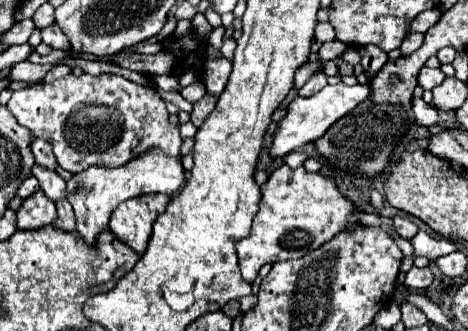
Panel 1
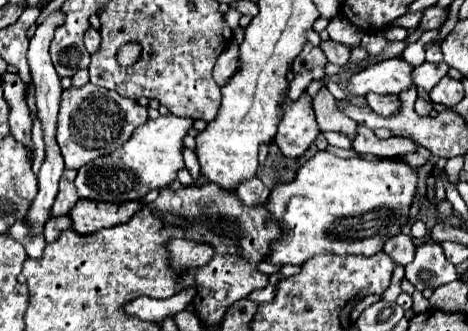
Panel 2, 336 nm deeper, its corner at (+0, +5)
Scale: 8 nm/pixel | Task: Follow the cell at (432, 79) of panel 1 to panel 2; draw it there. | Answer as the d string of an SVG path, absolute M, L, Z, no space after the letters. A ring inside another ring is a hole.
M424 62L420 66L416 66L412 70L412 82L418 86L418 88L424 88L426 92L430 92L442 76L446 76L448 72L448 64L446 62L438 62L438 64L432 64L432 62Z

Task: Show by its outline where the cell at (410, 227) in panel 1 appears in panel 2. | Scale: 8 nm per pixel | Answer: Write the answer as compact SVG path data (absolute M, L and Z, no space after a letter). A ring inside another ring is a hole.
M404 232L388 238L388 242L384 244L384 252L386 252L396 264L402 264L402 266L408 264L408 262L412 262L414 250L416 250L416 246L414 246L412 238L410 238L408 234L404 234Z

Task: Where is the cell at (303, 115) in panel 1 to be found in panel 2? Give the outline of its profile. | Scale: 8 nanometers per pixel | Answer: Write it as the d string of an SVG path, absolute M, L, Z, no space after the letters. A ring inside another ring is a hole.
M390 58L356 72L348 80L346 90L348 94L362 96L362 98L370 92L400 94L402 90L412 86L410 72L412 72L412 66L408 62L404 62L402 58Z

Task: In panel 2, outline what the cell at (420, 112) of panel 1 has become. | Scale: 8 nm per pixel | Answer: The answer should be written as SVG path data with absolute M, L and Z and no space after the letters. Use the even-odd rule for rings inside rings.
M368 94L366 96L370 108L380 114L380 116L388 116L388 114L396 114L396 110L400 110L400 98L398 96L380 96L380 94Z

